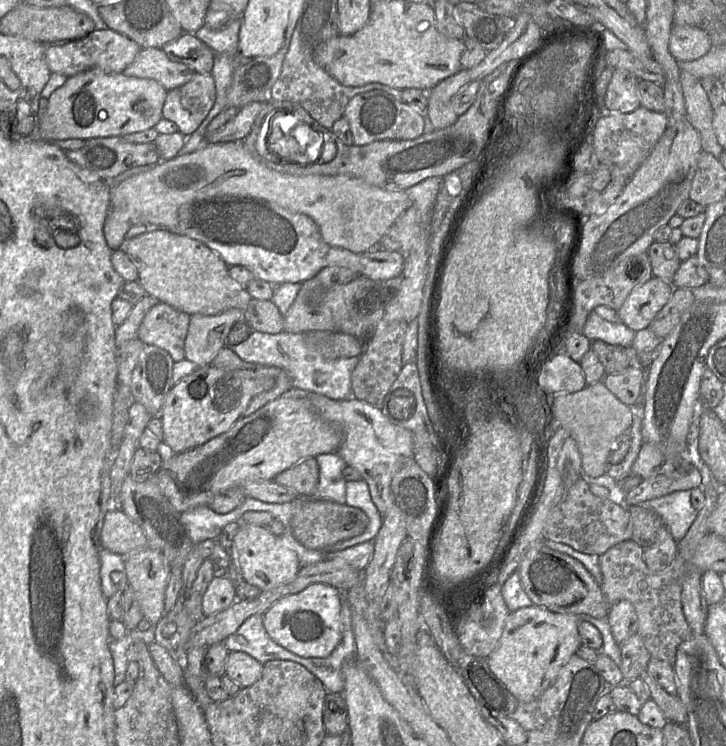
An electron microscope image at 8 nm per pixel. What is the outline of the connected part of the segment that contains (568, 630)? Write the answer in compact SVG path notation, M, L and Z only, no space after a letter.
M535 604L510 612L499 645L487 658L491 672L518 702L537 698L582 645L578 633L580 621L578 615L551 612Z

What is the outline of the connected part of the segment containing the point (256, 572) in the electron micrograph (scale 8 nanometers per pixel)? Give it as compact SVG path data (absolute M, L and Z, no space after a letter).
M239 522L240 527L234 537L238 561L243 579L261 591L291 582L301 569L297 554L282 545L279 536L264 526Z

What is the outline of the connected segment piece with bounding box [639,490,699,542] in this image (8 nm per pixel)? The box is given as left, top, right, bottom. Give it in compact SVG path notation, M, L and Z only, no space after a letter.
M691 490L674 491L639 505L656 512L676 542L686 536L699 512L692 506Z

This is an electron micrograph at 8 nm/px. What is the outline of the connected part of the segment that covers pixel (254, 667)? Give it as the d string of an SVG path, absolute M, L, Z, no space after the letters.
M232 651L227 656L225 670L229 678L245 688L261 678L263 664L245 652Z

